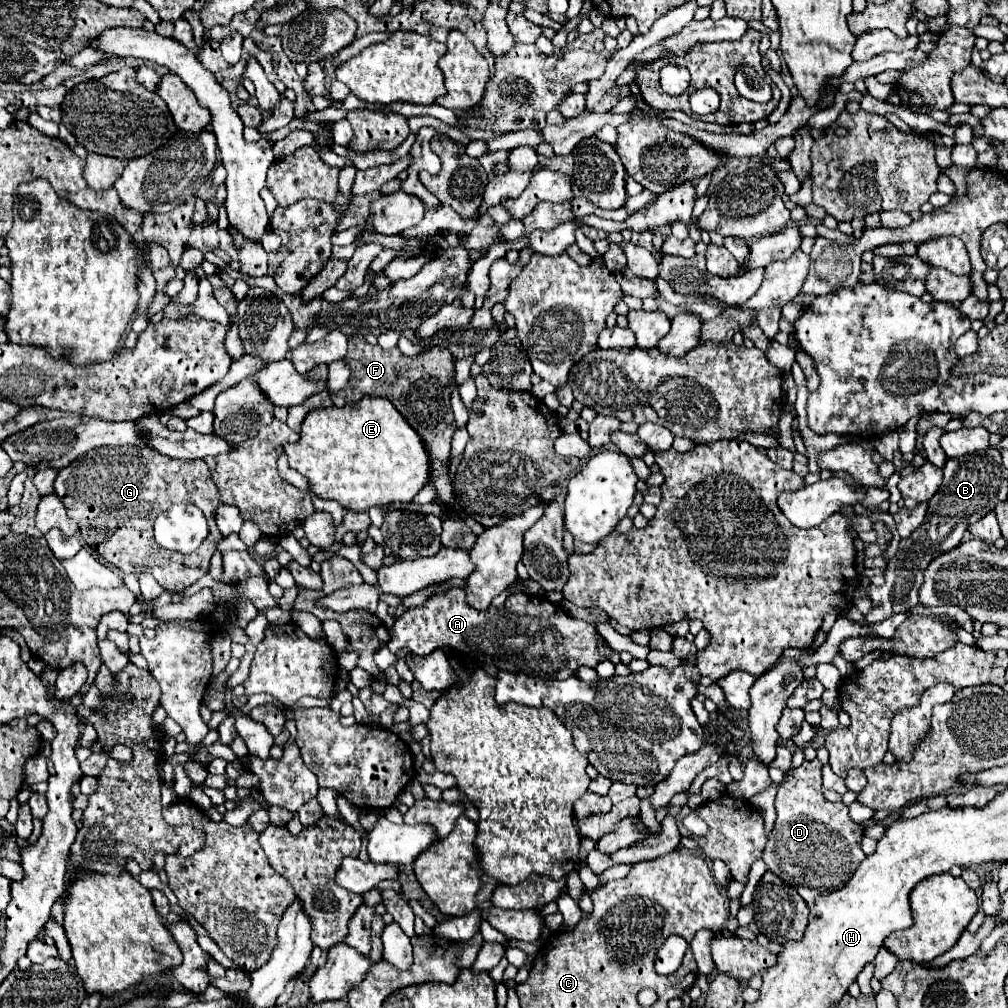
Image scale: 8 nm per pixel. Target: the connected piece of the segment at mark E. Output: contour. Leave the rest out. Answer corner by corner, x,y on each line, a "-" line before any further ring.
366,396
354,406
308,412
300,440
286,444
284,452
288,464
310,480
318,496
336,500
354,512
390,502
412,502
432,476
432,460
420,434
388,398

